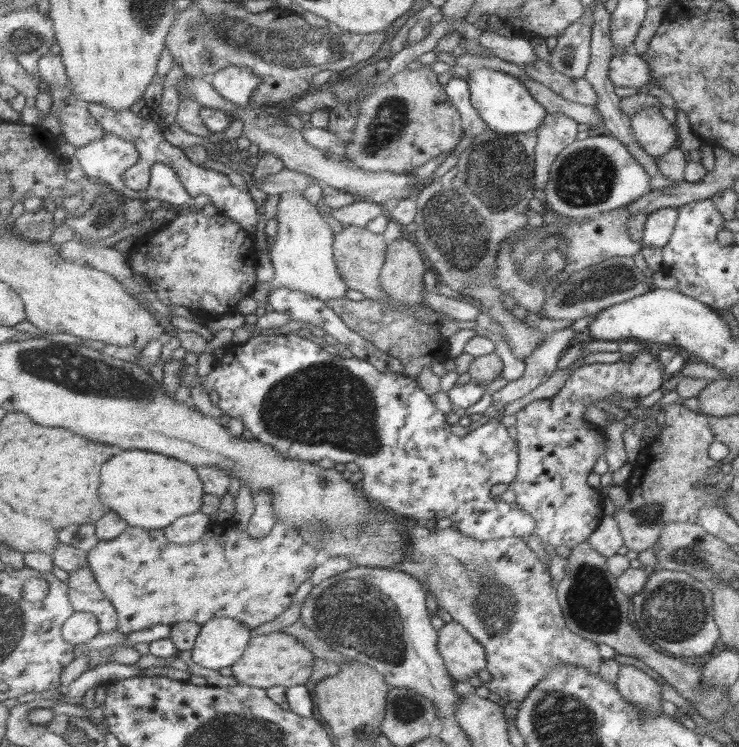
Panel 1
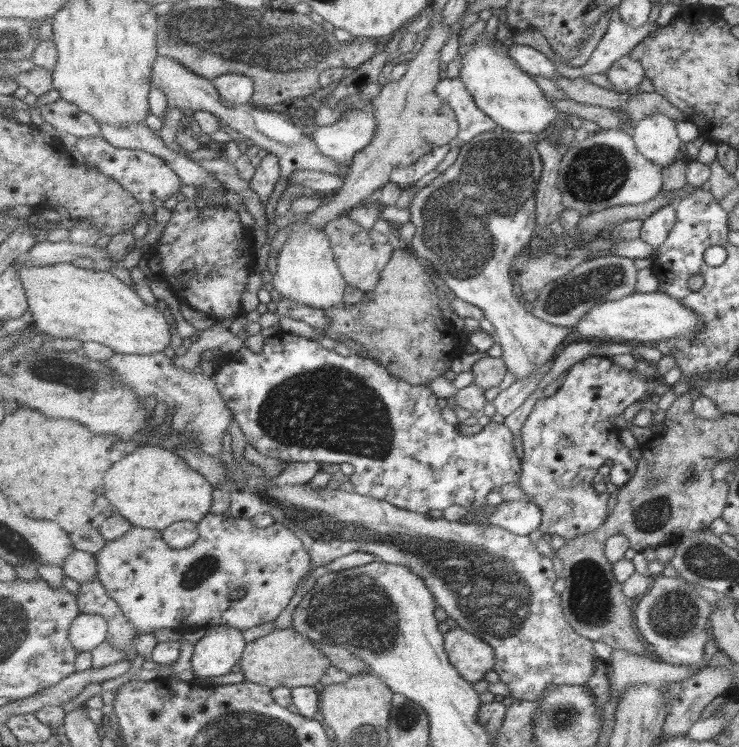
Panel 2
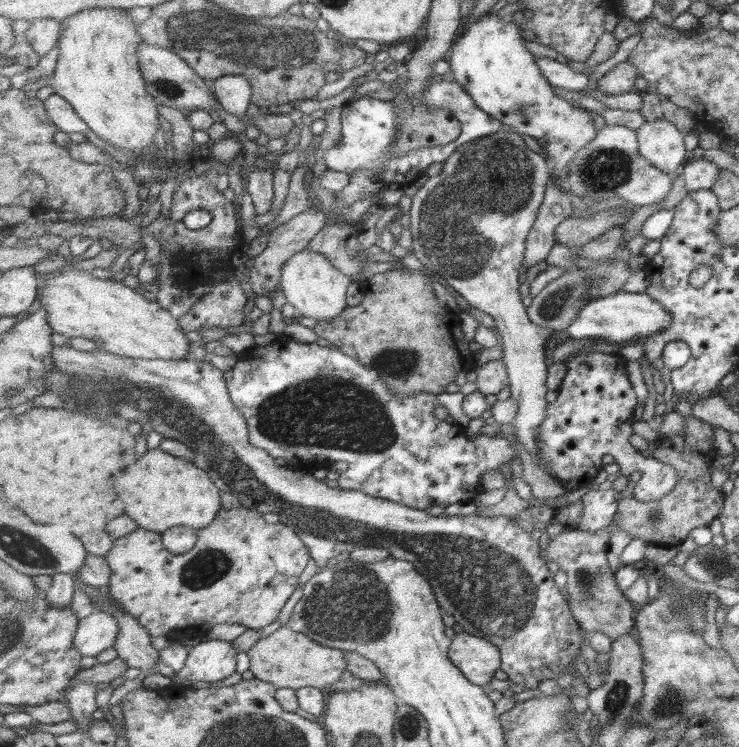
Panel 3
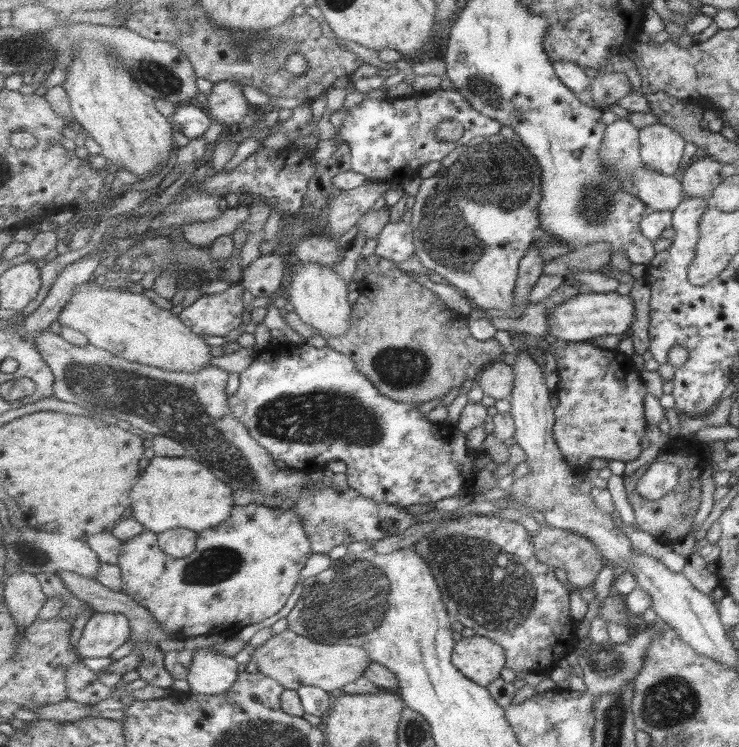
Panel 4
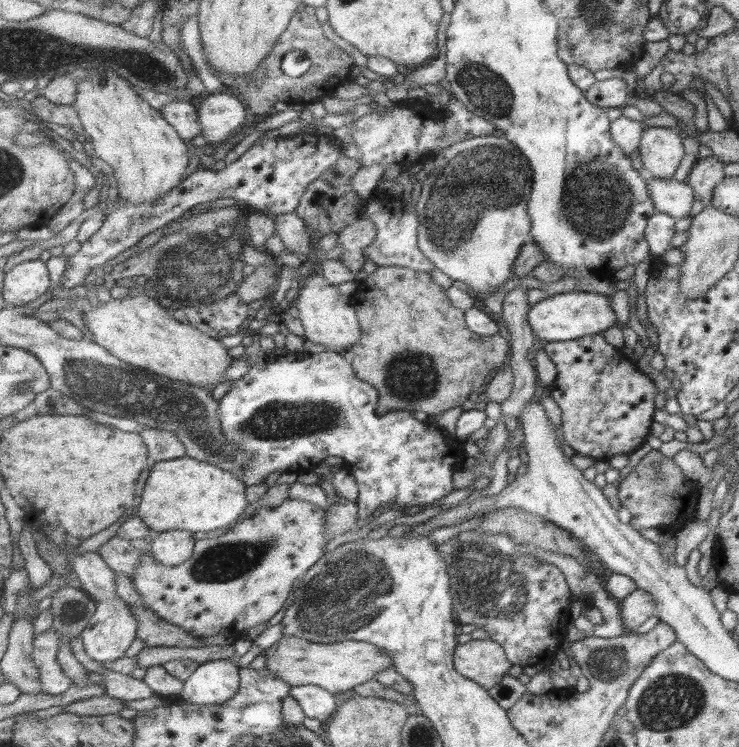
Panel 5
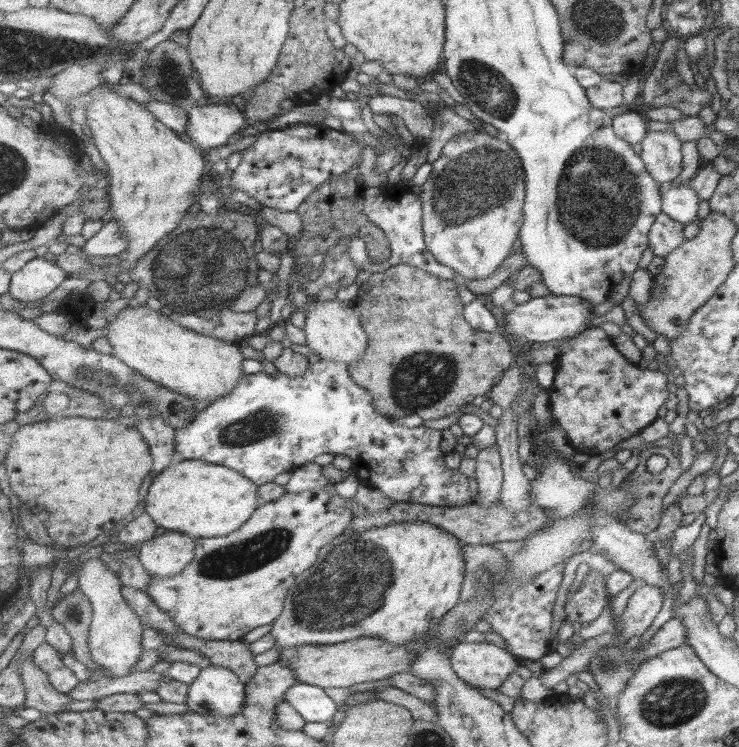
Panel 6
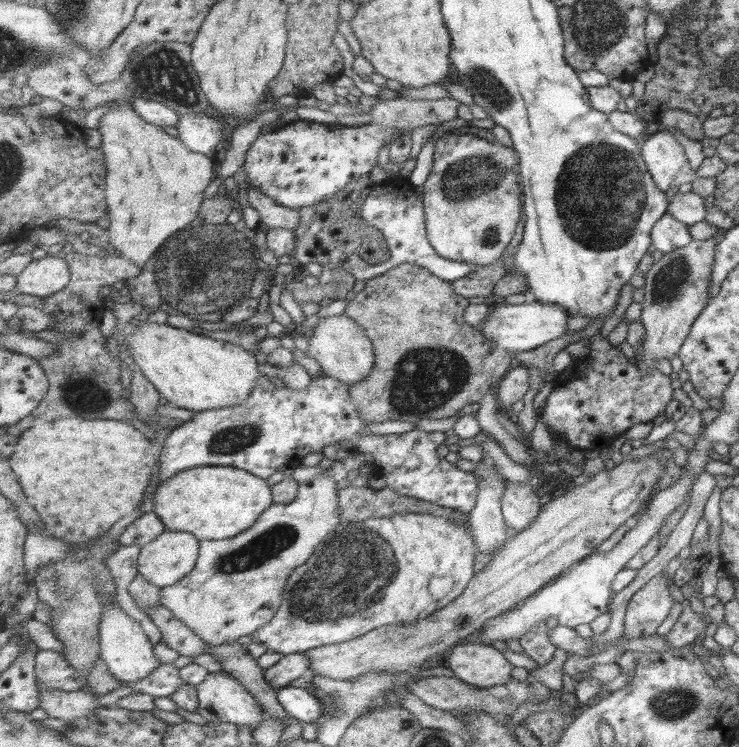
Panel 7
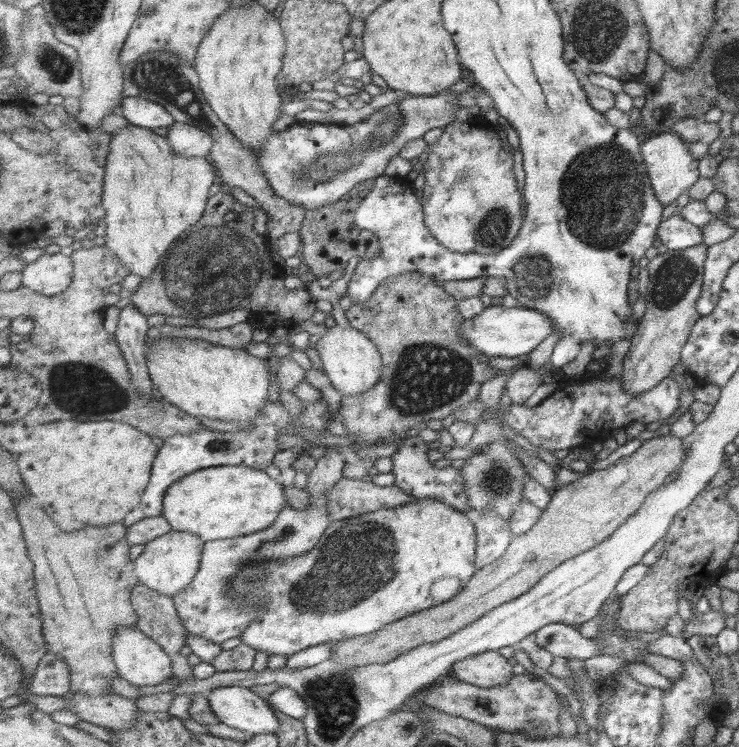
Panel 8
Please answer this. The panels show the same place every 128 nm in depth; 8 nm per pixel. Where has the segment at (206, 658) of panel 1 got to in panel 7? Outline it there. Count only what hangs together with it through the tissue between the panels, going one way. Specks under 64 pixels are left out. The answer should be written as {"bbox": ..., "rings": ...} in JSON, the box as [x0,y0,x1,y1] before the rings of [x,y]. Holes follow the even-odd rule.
{"bbox":[197,671,265,730],"rings":[[[224,671],[209,673],[197,687],[200,700],[198,714],[210,723],[247,725],[256,730],[265,720],[265,710],[256,698],[235,677]]]}

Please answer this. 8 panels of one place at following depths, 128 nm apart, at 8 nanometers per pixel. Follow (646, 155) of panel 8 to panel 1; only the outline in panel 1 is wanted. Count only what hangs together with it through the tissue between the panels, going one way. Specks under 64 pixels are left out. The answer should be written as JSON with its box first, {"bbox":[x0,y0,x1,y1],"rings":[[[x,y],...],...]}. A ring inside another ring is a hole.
{"bbox":[629,108,678,158],"rings":[[[641,108],[629,119],[637,144],[653,158],[675,146],[678,131],[665,120],[658,108]]]}

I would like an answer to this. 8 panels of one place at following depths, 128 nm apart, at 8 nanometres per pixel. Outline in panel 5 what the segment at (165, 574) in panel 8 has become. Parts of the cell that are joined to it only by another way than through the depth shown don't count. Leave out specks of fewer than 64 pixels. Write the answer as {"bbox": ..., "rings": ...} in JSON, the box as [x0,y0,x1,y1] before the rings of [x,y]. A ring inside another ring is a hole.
{"bbox":[149,529,196,566],"rings":[[[179,529],[160,532],[157,537],[149,541],[149,550],[159,564],[179,566],[194,555],[196,540],[193,533]]]}

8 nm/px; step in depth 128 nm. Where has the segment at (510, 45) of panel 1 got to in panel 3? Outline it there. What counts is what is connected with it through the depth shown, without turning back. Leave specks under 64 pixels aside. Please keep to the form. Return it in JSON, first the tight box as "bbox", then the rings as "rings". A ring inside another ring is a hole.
{"bbox":[536,57,589,92],"rings":[[[548,57],[536,58],[536,63],[543,76],[550,80],[551,87],[562,88],[569,92],[586,91],[589,78],[583,73],[573,72],[566,64],[559,63]]]}

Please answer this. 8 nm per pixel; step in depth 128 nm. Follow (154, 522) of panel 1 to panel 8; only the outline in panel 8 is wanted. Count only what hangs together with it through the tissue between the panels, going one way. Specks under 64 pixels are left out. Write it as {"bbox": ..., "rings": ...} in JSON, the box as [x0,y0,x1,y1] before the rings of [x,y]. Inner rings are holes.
{"bbox":[162,466,287,543],"rings":[[[245,466],[212,467],[195,472],[173,483],[165,496],[162,515],[171,523],[173,531],[187,531],[199,535],[207,543],[223,538],[235,538],[270,527],[283,508],[287,508],[287,493],[281,480],[273,480],[267,472]]]}

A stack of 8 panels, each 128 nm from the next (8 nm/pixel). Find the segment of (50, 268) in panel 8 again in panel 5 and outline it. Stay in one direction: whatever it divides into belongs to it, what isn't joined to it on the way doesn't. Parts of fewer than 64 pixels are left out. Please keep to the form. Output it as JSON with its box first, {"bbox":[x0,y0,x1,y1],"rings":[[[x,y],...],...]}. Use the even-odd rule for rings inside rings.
{"bbox":[2,260,51,306],"rings":[[[30,260],[14,266],[4,280],[2,290],[4,300],[8,306],[23,306],[27,302],[33,302],[41,298],[51,280],[47,273],[47,264],[41,260]]]}

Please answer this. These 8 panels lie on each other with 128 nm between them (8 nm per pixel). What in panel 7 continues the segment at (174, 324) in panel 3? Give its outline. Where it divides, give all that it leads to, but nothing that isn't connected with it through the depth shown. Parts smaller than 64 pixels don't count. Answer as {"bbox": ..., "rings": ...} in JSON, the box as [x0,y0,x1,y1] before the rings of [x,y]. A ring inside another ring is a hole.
{"bbox":[126,321,261,413],"rings":[[[145,321],[139,323],[126,340],[126,344],[130,348],[134,361],[162,396],[168,398],[172,406],[185,408],[193,413],[234,407],[244,403],[250,397],[253,388],[257,386],[261,376],[260,365],[253,352],[232,342],[217,340],[210,336],[171,326],[168,322]]]}

